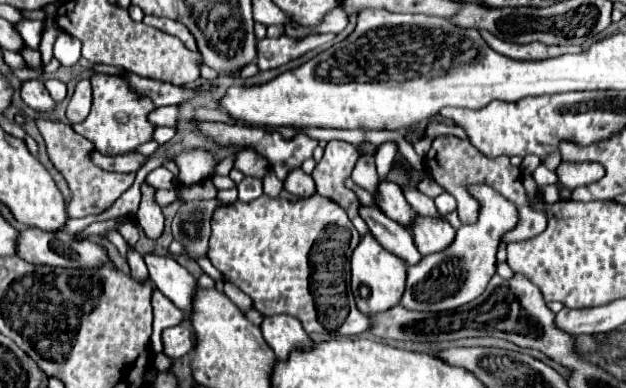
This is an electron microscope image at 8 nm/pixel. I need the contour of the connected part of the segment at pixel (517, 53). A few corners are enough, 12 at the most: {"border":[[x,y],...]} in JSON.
{"border":[[481,35],[505,57],[543,61],[563,53],[583,53],[583,47],[549,47],[543,43],[515,45]]}

